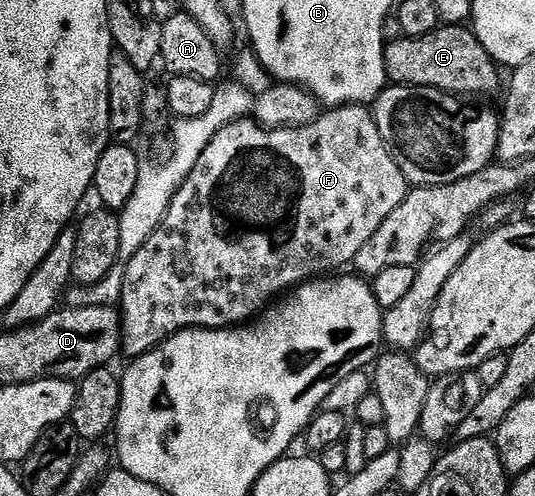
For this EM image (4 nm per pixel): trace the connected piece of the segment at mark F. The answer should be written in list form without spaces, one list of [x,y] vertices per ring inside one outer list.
[[[338,105],[325,111],[322,117],[321,114],[314,116],[311,124],[294,129],[266,129],[256,119],[244,119],[225,125],[223,131],[219,131],[219,135],[215,135],[215,139],[207,143],[207,151],[199,155],[199,163],[195,163],[191,175],[187,175],[179,191],[171,199],[163,223],[125,265],[125,279],[119,302],[123,330],[121,353],[129,359],[141,357],[169,337],[182,333],[184,329],[228,329],[240,326],[256,318],[270,302],[280,298],[286,291],[303,285],[310,279],[344,270],[341,269],[344,265],[352,266],[359,251],[363,251],[363,243],[367,243],[367,239],[371,239],[371,235],[379,231],[383,219],[387,219],[387,215],[391,215],[391,211],[395,211],[395,207],[403,203],[410,188],[399,163],[395,163],[387,143],[383,143],[383,135],[379,135],[372,108],[363,105]]]

